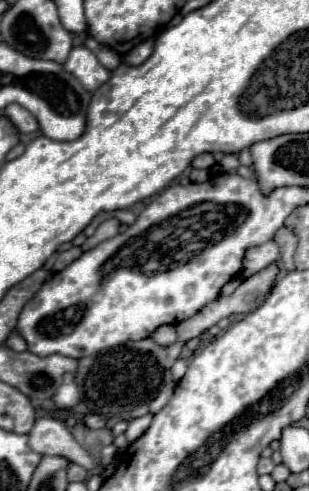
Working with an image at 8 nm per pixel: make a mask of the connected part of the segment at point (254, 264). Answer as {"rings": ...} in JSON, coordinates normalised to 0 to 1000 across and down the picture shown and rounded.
{"rings":[[[864,491],[825,507],[806,507],[793,519],[793,532],[786,532],[786,564],[806,564],[806,560],[858,548],[883,532],[896,532],[903,519],[909,519],[909,511],[890,491]]]}

